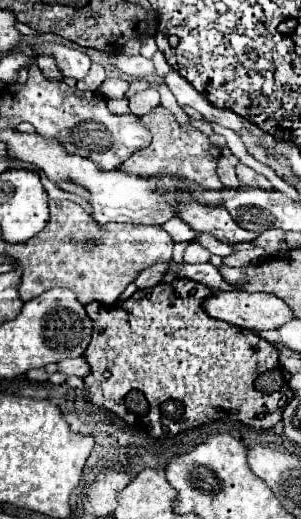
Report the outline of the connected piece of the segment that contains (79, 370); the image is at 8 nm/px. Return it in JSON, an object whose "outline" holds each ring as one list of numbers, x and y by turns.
{"outline":[[82,356,74,358,74,360,60,362,58,370,64,372,64,374,68,374,68,376,80,376,80,378,84,378,84,376,90,374,90,366,88,366,88,362]]}

